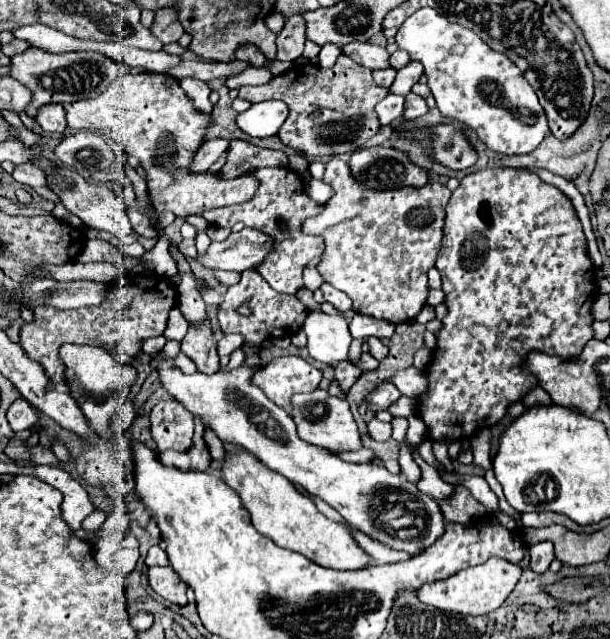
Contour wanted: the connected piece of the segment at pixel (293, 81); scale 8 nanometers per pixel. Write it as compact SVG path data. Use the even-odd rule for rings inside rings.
M340 54L328 70L316 64L300 64L274 76L268 84L238 88L238 98L242 100L282 100L290 116L280 128L278 138L284 146L308 156L350 156L364 146L380 130L374 106L386 98L386 94L386 88L374 84L368 68L348 60L344 54Z

